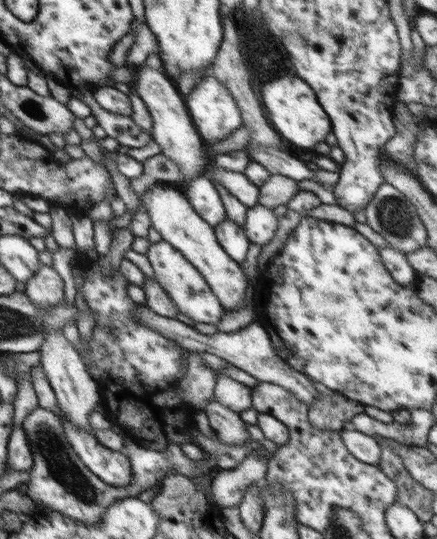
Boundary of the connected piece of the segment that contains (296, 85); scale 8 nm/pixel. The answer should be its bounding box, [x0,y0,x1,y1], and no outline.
[262,75,331,149]

